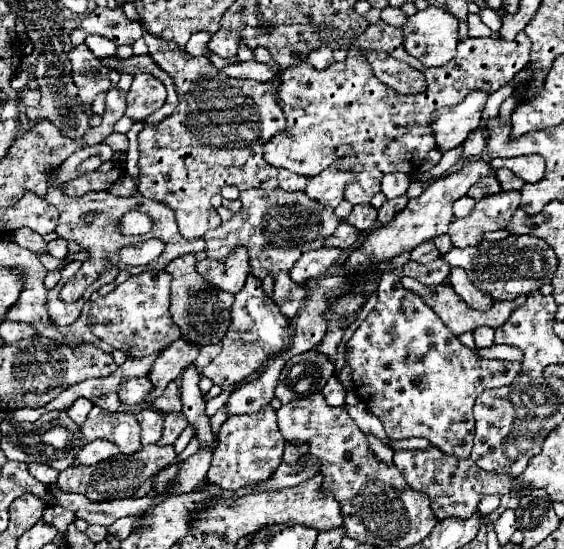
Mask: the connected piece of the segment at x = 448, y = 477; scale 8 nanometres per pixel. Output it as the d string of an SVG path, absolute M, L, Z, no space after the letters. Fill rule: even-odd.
M437 447L415 449L415 451L395 451L393 463L401 471L401 475L405 477L411 489L423 491L429 495L431 509L437 521L443 521L447 517L469 519L478 511L479 501L485 495L505 495L515 487L521 491L521 495L531 493L531 487L517 483L517 477L487 473L481 467L477 467L471 459L455 459L449 455L443 455L443 451L439 451Z

